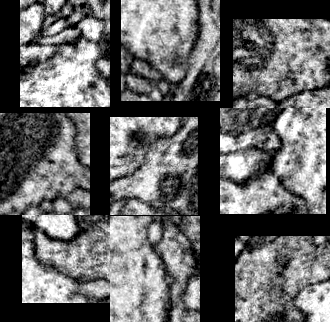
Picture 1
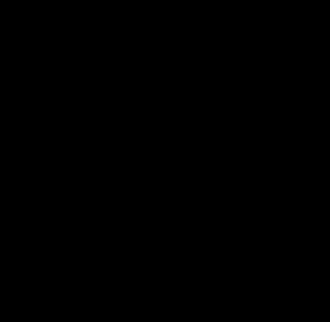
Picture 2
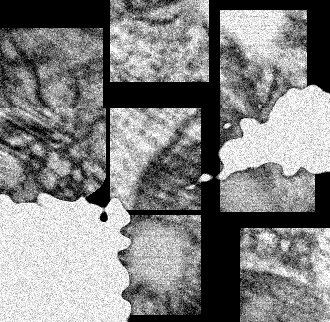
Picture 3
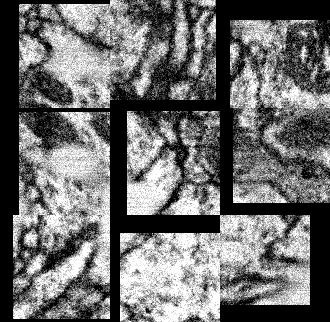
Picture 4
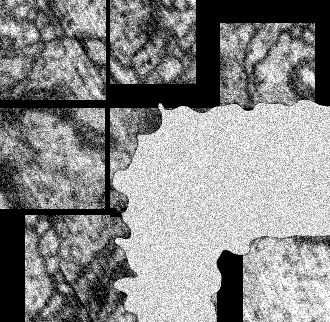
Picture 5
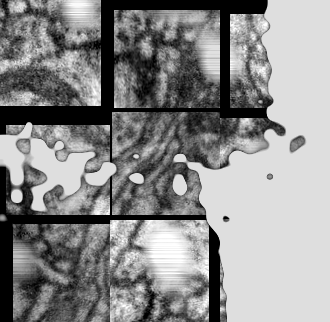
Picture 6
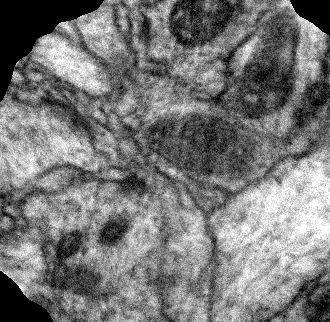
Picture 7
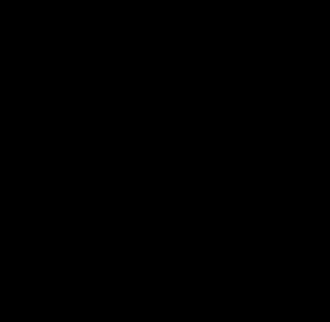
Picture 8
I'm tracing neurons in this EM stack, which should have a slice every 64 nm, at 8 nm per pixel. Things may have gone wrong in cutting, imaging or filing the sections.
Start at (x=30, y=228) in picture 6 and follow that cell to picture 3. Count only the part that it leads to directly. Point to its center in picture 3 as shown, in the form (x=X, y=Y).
(x=265, y=241)

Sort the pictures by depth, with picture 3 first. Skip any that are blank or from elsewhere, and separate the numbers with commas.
3, 1, 4, 7, 5, 6

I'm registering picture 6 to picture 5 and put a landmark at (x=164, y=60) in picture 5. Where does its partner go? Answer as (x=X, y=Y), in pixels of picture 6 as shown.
(x=171, y=46)

